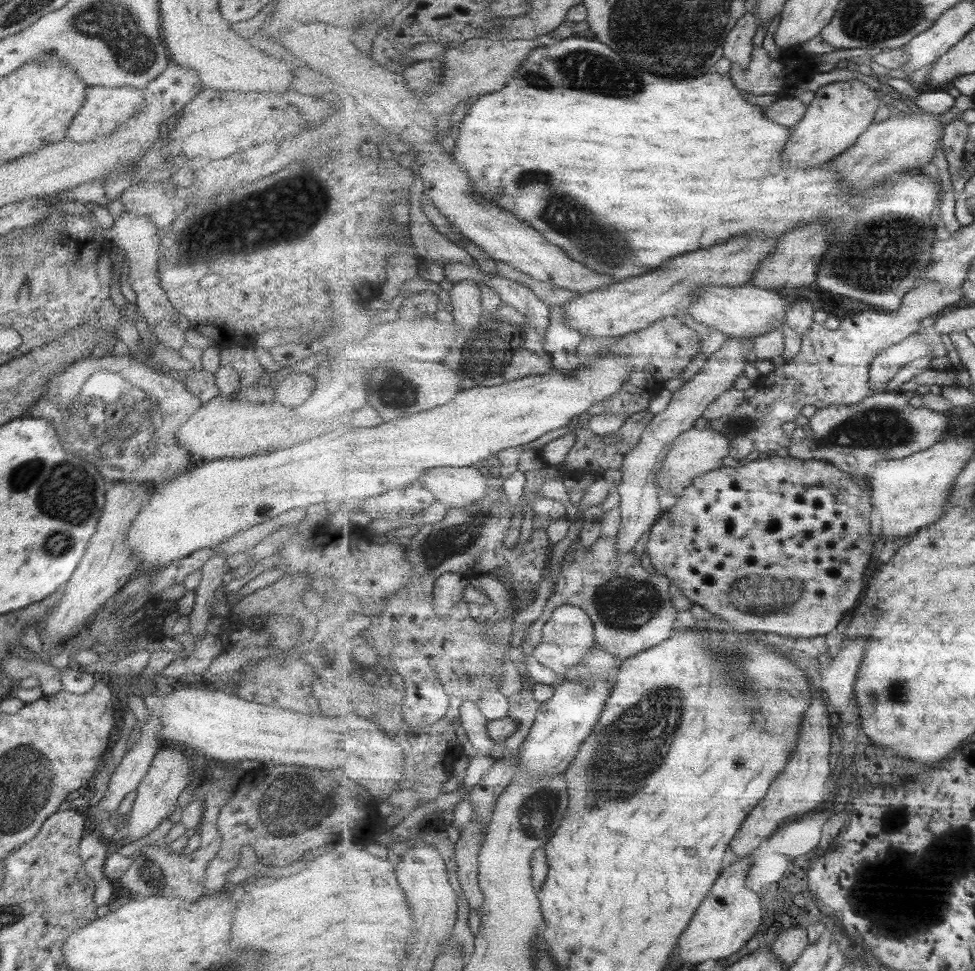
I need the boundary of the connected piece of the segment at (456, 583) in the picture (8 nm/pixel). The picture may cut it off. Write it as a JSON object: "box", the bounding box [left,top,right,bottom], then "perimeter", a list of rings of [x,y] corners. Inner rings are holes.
{"box":[435,573,471,616],"perimeter":[[[446,573],[435,589],[437,616],[448,616],[451,610],[464,598],[464,590],[471,586],[470,580],[460,573]]]}

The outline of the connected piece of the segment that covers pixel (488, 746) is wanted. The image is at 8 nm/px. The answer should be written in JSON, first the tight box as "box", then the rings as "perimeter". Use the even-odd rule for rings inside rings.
{"box":[460,702,496,756],"perimeter":[[[466,702],[460,708],[460,718],[470,742],[478,750],[487,756],[488,752],[496,746],[496,742],[489,733],[489,722],[491,721],[476,702]]]}

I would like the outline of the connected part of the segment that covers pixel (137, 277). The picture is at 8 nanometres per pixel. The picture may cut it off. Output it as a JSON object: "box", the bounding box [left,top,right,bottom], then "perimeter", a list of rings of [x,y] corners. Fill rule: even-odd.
{"box":[106,212,179,327],"perimeter":[[[124,212],[120,215],[106,236],[108,246],[116,245],[127,252],[130,271],[129,283],[137,294],[135,305],[137,312],[141,312],[149,327],[156,326],[163,320],[176,323],[179,312],[171,305],[166,291],[160,286],[158,274],[159,263],[159,228],[148,217],[134,217],[132,213]]]}

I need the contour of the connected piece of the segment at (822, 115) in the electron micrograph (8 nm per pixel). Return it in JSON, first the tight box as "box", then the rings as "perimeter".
{"box":[786,80,887,166],"perimeter":[[[862,80],[830,84],[817,92],[808,115],[794,128],[794,136],[786,147],[786,160],[794,166],[830,163],[856,146],[862,135],[886,114],[887,102],[882,93]]]}

